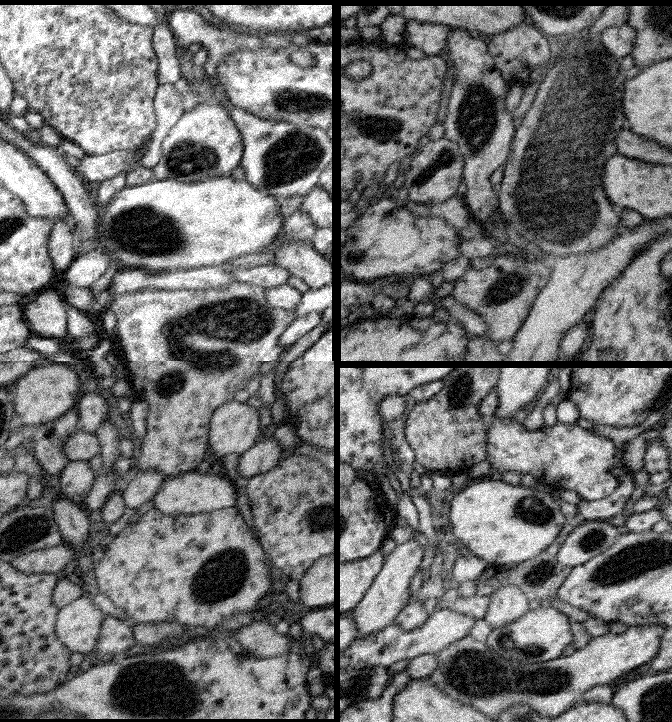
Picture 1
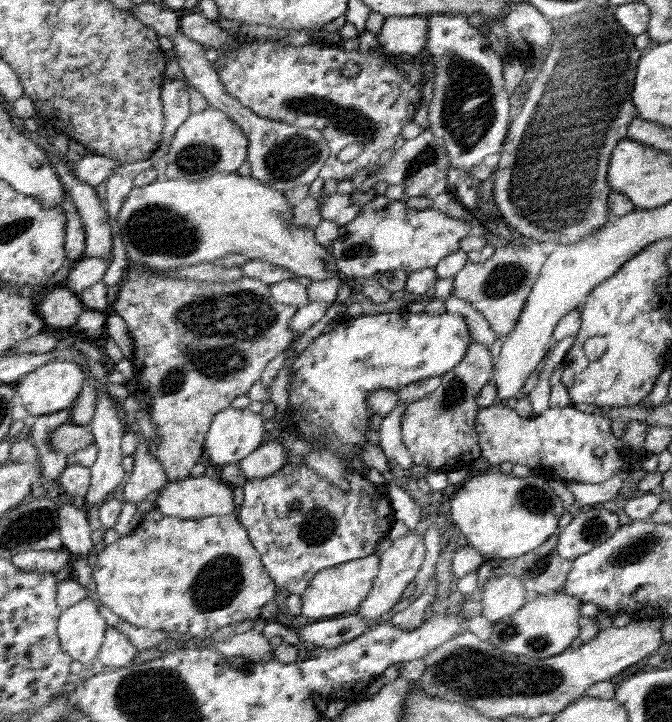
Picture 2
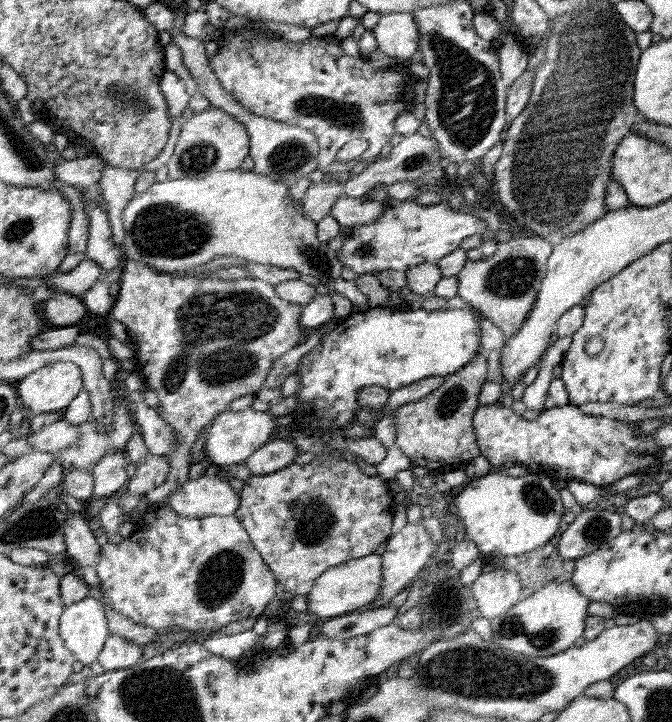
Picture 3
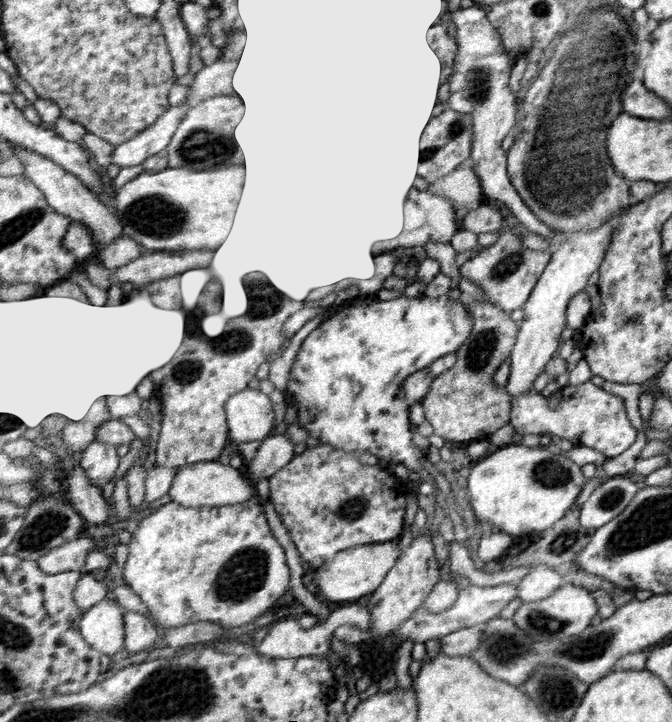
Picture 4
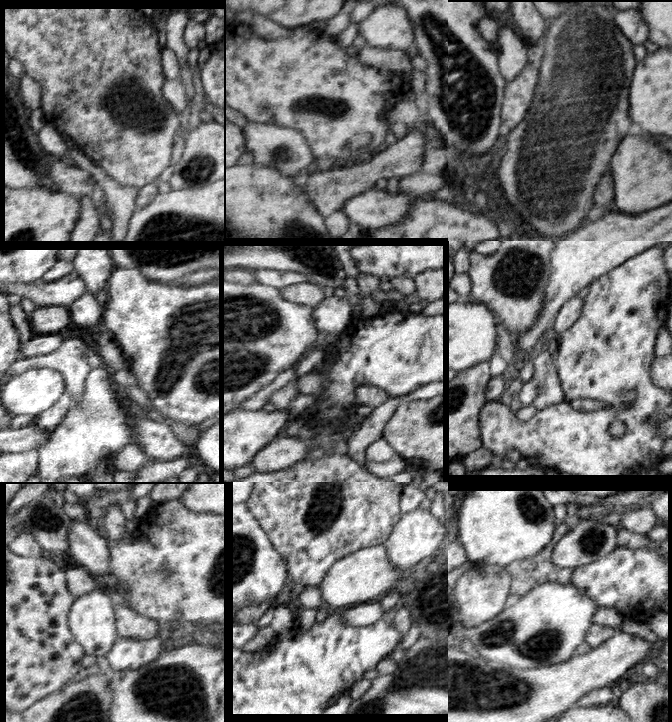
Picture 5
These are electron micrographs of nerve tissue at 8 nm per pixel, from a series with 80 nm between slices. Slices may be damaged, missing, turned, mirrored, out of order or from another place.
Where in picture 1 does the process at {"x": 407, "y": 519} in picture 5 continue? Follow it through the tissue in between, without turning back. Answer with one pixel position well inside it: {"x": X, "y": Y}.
{"x": 390, "y": 593}

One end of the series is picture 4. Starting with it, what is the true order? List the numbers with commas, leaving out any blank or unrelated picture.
4, 1, 2, 3, 5

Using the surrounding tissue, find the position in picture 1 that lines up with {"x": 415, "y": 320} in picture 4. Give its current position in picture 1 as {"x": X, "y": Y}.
{"x": 401, "y": 345}

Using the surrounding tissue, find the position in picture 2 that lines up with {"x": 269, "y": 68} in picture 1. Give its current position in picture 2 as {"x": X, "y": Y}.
{"x": 274, "y": 73}

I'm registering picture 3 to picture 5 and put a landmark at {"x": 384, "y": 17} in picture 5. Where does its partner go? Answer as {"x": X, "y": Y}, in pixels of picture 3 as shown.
{"x": 386, "y": 25}

